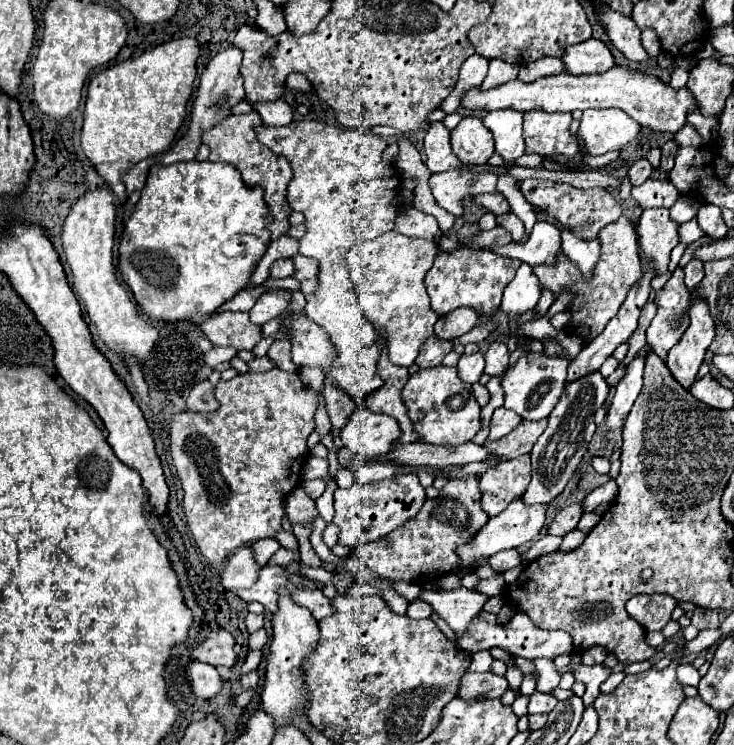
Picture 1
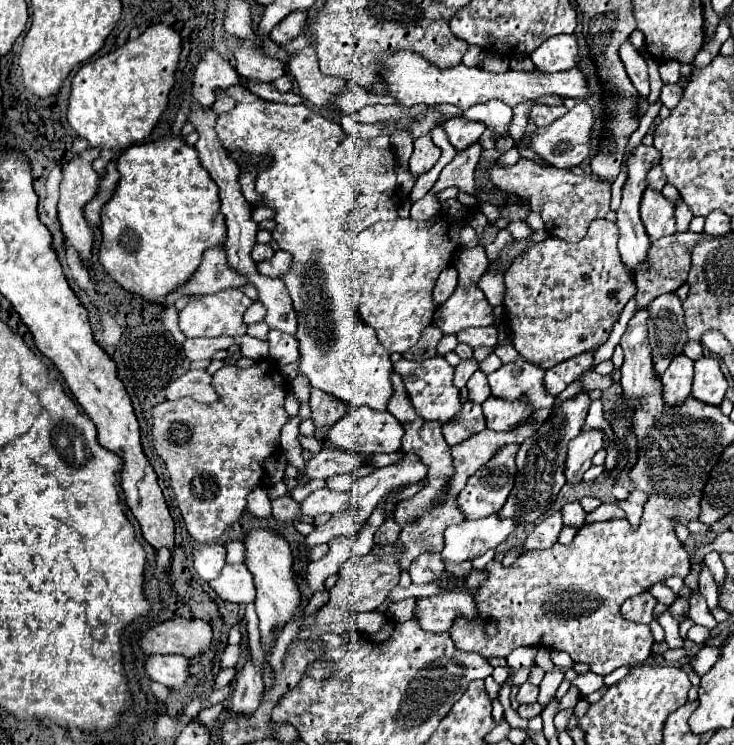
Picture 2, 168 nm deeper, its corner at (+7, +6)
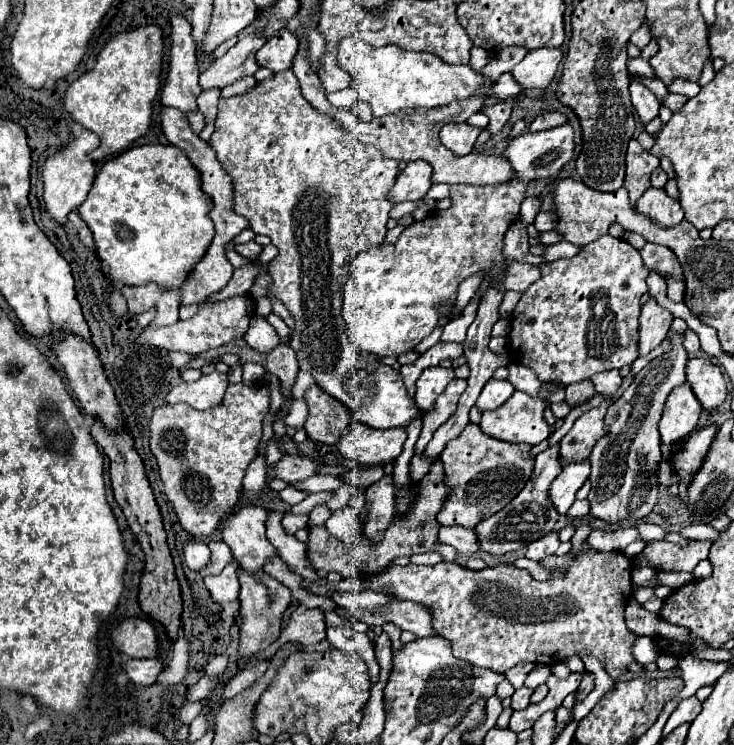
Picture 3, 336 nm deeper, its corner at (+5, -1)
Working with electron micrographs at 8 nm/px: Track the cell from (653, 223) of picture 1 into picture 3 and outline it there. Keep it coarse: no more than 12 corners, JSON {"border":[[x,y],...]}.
{"border":[[649,188],[637,210],[661,226],[683,220],[679,200]]}

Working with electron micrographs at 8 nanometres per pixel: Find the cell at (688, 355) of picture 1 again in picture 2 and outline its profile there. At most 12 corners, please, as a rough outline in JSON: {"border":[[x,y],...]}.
{"border":[[685,353],[663,373],[669,405],[691,393],[693,361]]}

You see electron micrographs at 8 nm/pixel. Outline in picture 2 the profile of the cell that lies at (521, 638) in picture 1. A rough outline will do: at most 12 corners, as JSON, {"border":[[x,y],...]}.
{"border":[[471,593],[417,599],[423,629],[449,631],[481,621]]}

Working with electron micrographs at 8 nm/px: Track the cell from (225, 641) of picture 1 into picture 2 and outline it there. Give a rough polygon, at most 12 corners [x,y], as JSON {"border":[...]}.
{"border":[[173,619],[149,629],[145,653],[203,655],[213,629],[201,619]]}

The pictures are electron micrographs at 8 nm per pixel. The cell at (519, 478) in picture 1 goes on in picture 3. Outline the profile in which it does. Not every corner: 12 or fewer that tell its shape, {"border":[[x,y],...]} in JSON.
{"border":[[469,424],[445,446],[437,522],[475,528],[533,474],[531,444]]}

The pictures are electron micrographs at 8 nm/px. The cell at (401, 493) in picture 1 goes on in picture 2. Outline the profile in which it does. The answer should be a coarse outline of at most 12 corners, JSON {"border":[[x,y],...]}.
{"border":[[329,487],[313,491],[301,503],[303,515],[337,515],[351,509],[351,491]]}

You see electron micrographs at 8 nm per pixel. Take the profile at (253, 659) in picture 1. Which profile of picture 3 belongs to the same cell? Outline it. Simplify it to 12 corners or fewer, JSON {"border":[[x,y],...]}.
{"border":[[205,700],[185,704],[179,710],[181,724],[191,724]]}

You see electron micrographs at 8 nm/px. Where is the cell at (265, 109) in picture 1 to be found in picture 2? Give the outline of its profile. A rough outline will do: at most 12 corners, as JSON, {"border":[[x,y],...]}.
{"border":[[213,49],[193,75],[195,97],[213,103],[217,87],[237,85],[235,69]]}

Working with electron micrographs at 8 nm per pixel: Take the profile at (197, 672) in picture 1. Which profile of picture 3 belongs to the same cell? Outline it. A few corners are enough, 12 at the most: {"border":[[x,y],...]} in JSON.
{"border":[[125,660],[133,684],[149,686],[161,674],[159,660]]}

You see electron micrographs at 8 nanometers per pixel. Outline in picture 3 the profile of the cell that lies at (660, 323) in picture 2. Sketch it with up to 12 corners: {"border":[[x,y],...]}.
{"border":[[681,334],[609,408],[589,516],[639,522],[659,500],[657,424],[685,382]]}

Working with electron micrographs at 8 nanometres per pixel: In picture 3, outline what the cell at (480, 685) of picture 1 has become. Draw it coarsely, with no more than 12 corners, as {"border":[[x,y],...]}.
{"border":[[537,668],[525,678],[525,686],[533,690],[545,684],[551,668]]}

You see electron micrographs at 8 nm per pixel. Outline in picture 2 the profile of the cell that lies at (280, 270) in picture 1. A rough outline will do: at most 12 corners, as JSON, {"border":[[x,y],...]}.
{"border":[[255,245],[251,257],[255,263],[267,261],[273,257],[269,245]]}

